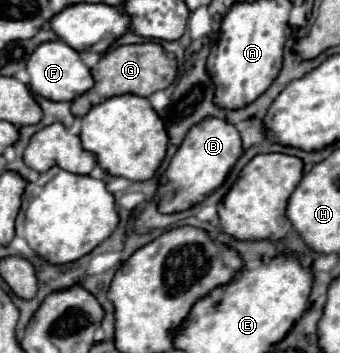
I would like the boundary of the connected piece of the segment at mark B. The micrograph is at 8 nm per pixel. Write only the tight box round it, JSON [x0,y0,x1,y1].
[156,116,242,214]

